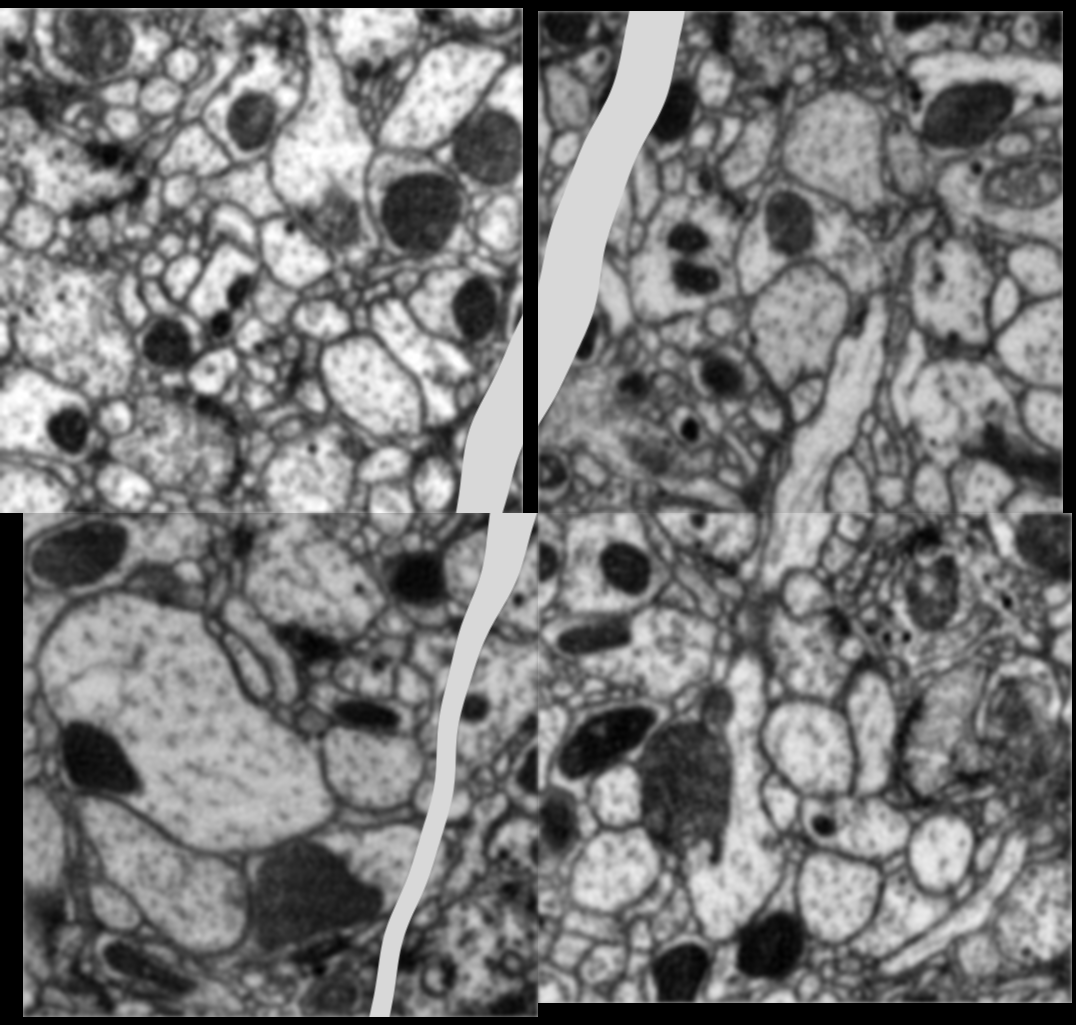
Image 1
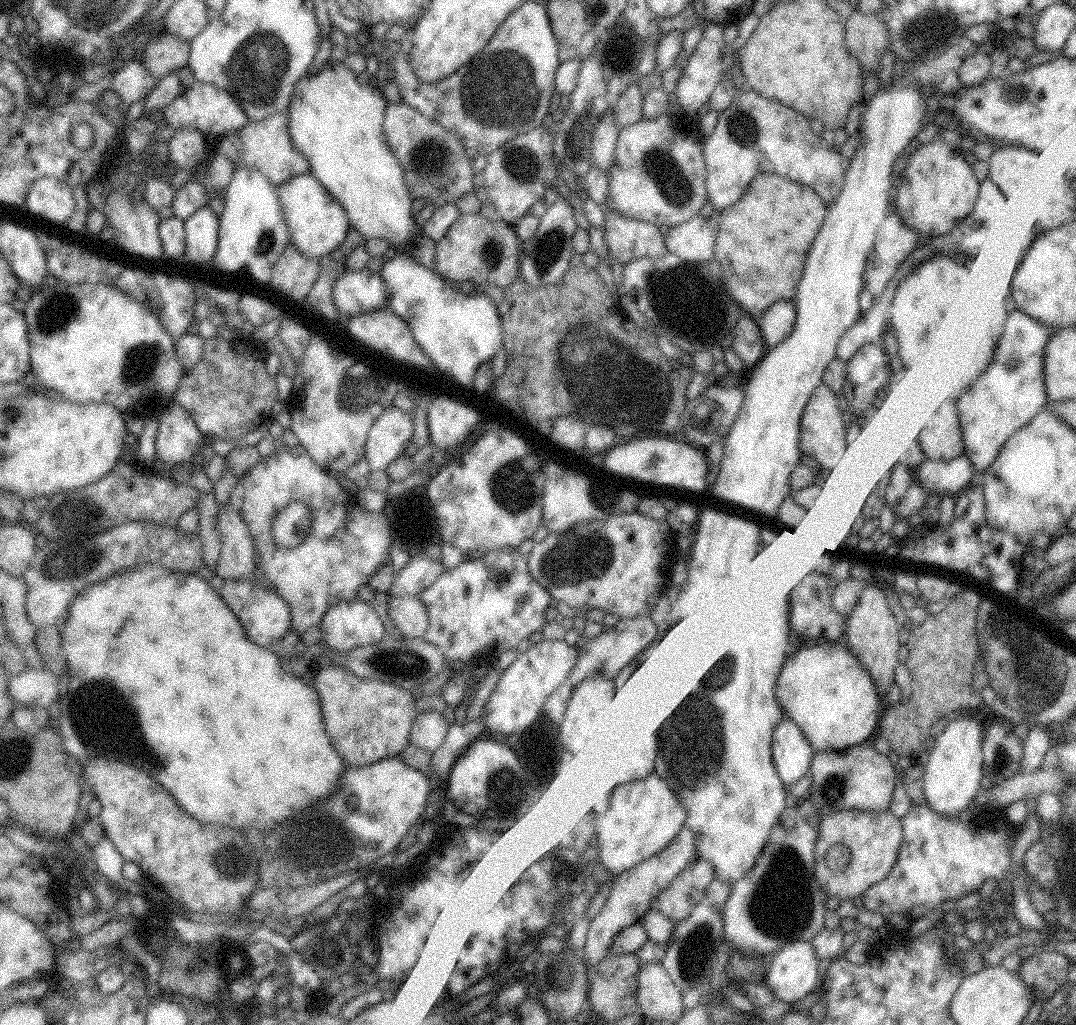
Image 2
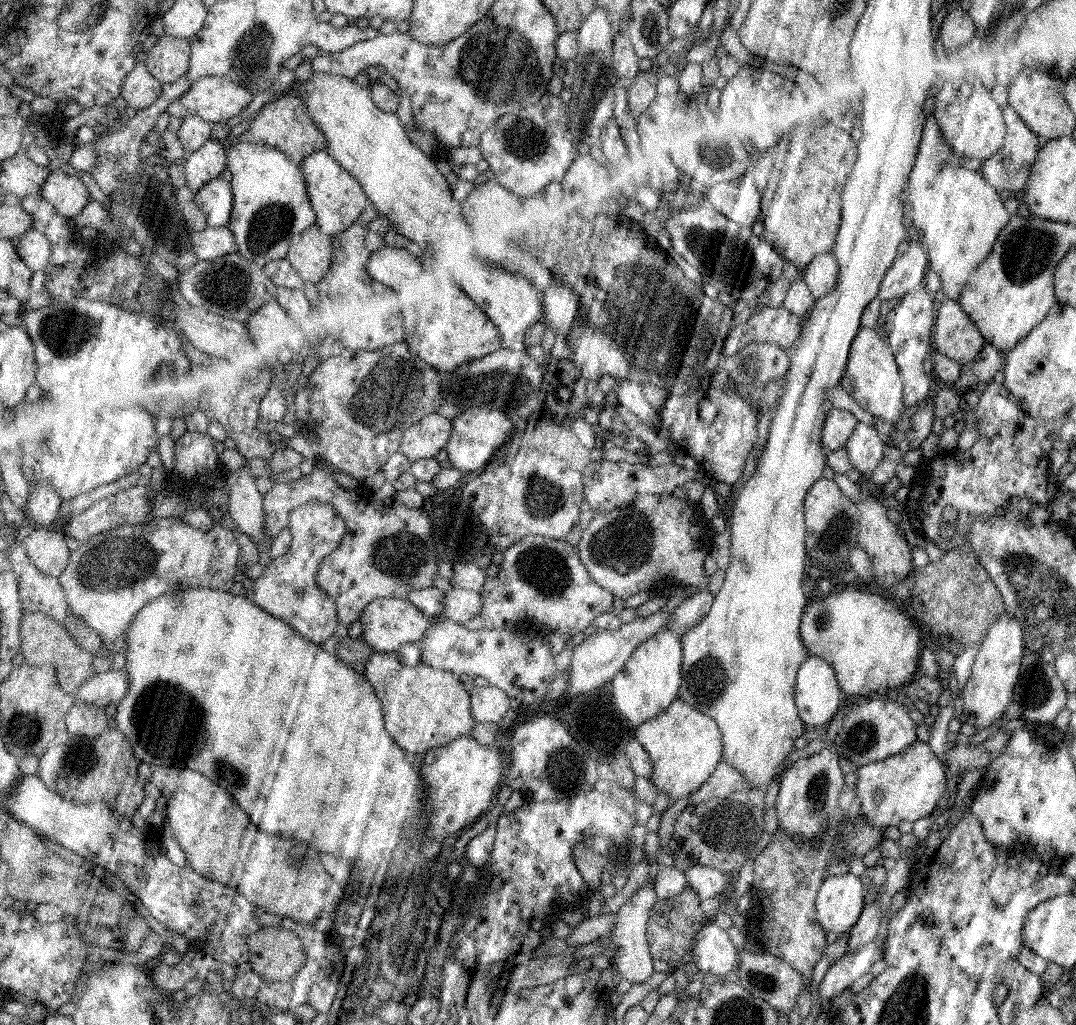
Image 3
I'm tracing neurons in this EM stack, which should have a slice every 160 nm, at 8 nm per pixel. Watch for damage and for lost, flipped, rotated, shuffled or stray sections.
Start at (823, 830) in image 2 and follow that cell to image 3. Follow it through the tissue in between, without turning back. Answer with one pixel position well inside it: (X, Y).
(913, 782)

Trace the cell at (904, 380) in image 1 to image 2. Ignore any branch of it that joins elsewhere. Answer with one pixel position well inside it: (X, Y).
(893, 243)

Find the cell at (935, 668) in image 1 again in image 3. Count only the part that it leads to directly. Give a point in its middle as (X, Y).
(1007, 463)

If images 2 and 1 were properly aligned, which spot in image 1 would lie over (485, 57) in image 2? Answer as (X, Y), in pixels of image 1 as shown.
(478, 112)

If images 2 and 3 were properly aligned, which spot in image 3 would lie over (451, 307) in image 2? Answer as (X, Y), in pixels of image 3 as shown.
(490, 264)

